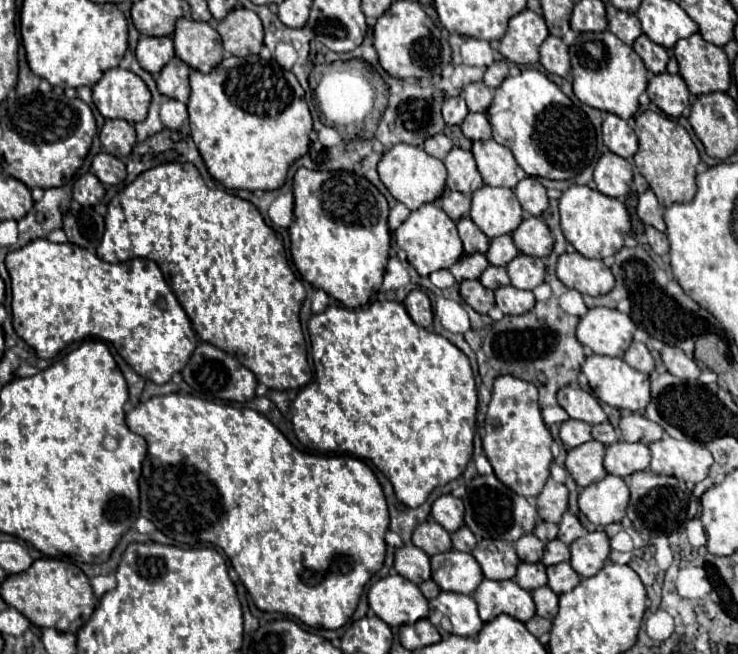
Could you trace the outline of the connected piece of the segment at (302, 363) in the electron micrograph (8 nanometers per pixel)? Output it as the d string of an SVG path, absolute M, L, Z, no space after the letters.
M193 163L157 165L119 191L109 203L105 235L97 247L97 257L107 263L115 263L115 259L121 263L135 257L155 261L189 315L195 333L203 341L235 355L255 373L257 381L269 389L299 389L311 381L311 367L307 363L307 349L299 323L305 287L297 281L287 263L283 237L263 221L253 203L223 189L209 189Z

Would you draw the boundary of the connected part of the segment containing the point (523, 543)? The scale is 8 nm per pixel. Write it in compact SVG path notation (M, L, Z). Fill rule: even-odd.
M531 533L531 535L523 535L523 537L515 543L515 549L517 549L517 555L519 555L521 561L537 563L537 561L541 561L541 557L543 557L545 543L539 541L539 539Z

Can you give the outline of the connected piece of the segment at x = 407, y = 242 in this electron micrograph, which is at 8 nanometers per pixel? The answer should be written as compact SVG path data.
M427 203L413 211L405 219L405 223L395 231L395 237L397 245L407 253L407 261L417 269L421 277L429 277L433 271L439 269L449 269L463 255L463 243L457 235L455 221L451 221L447 213L433 203Z

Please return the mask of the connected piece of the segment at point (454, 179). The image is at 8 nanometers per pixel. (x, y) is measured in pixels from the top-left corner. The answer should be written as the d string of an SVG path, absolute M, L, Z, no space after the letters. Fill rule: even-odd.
M453 147L451 153L443 159L443 163L449 171L447 187L451 191L471 195L475 189L483 187L483 179L477 171L477 165L475 165L471 151L463 151L461 147Z

